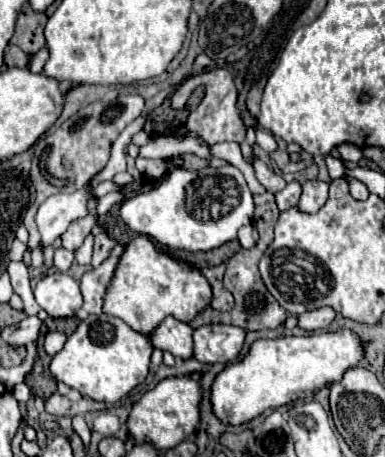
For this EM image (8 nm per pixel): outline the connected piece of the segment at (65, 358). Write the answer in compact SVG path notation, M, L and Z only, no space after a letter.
M97 314L81 320L77 330L67 338L61 352L49 364L57 382L79 390L85 398L97 402L117 402L147 378L153 346L147 336L135 332L121 318Z

